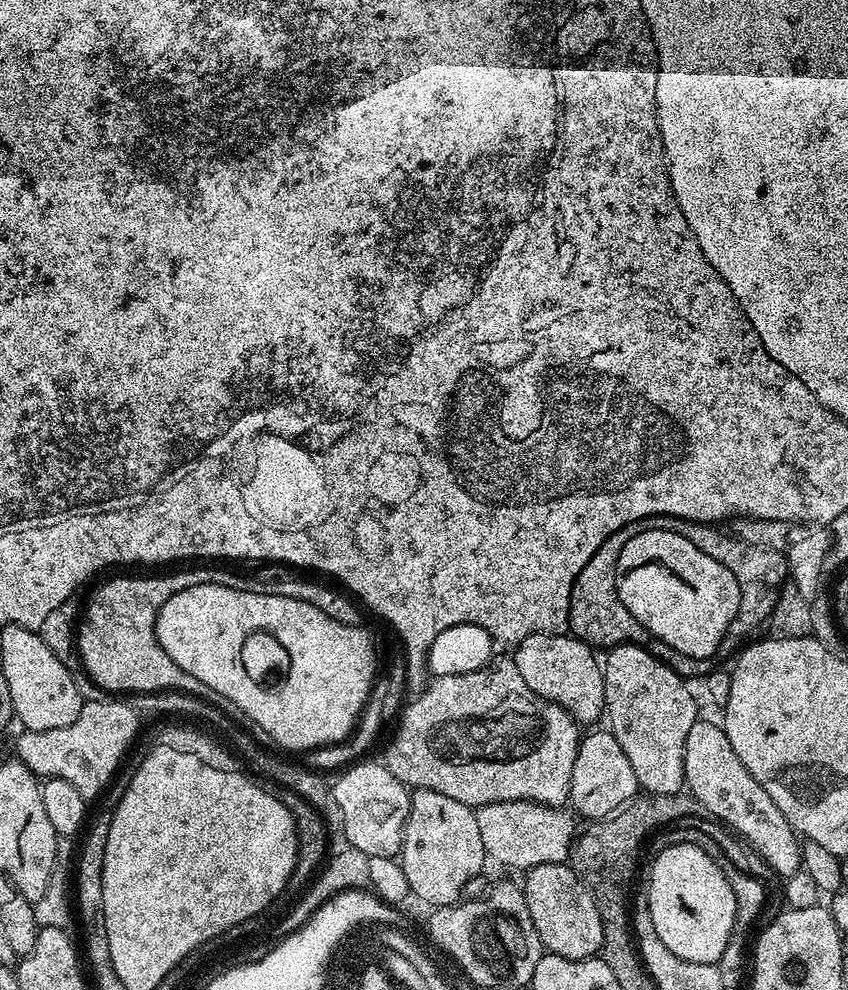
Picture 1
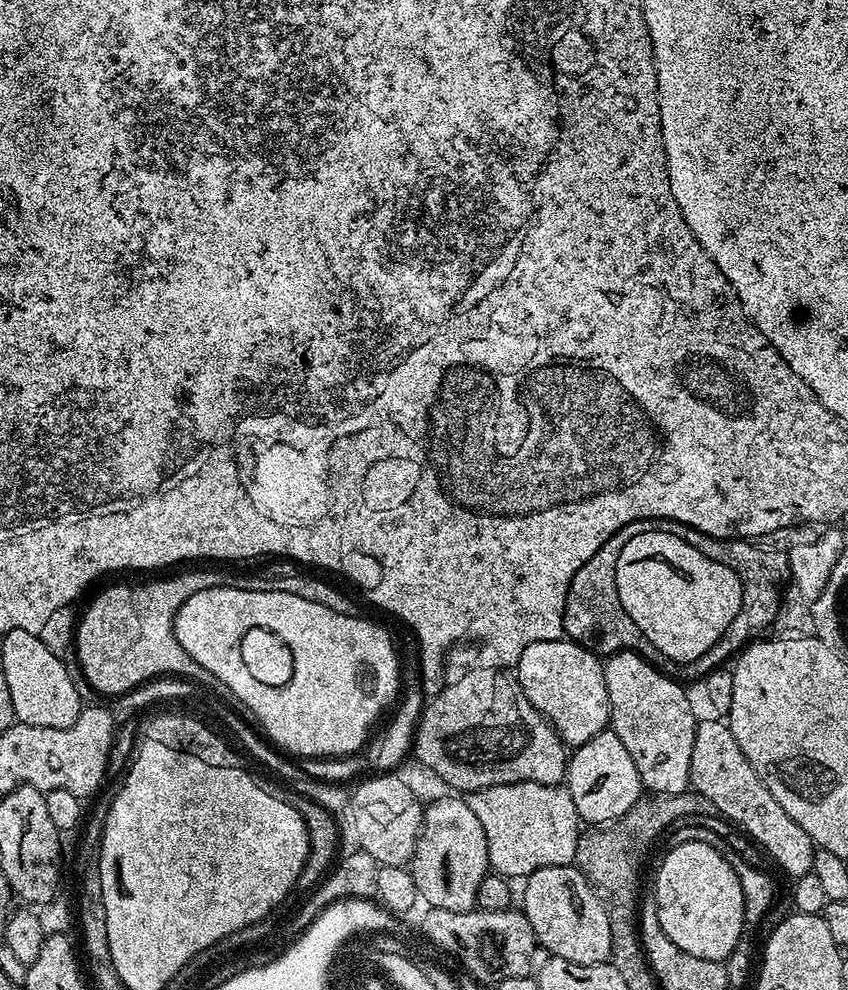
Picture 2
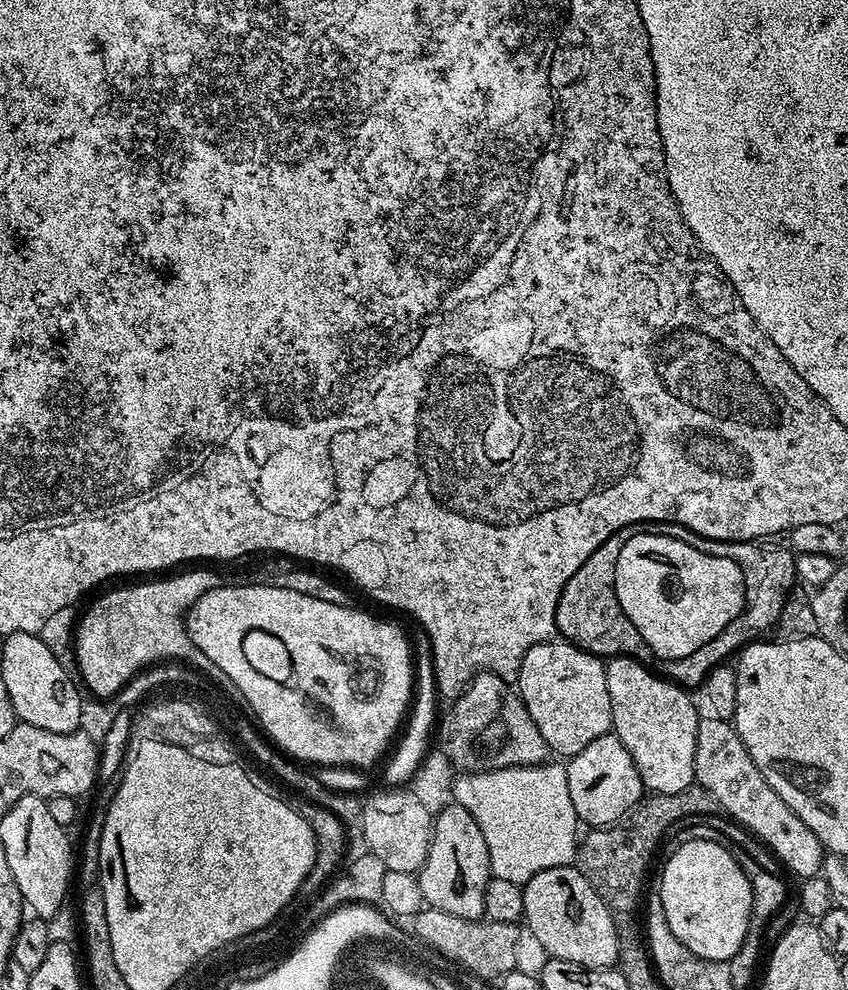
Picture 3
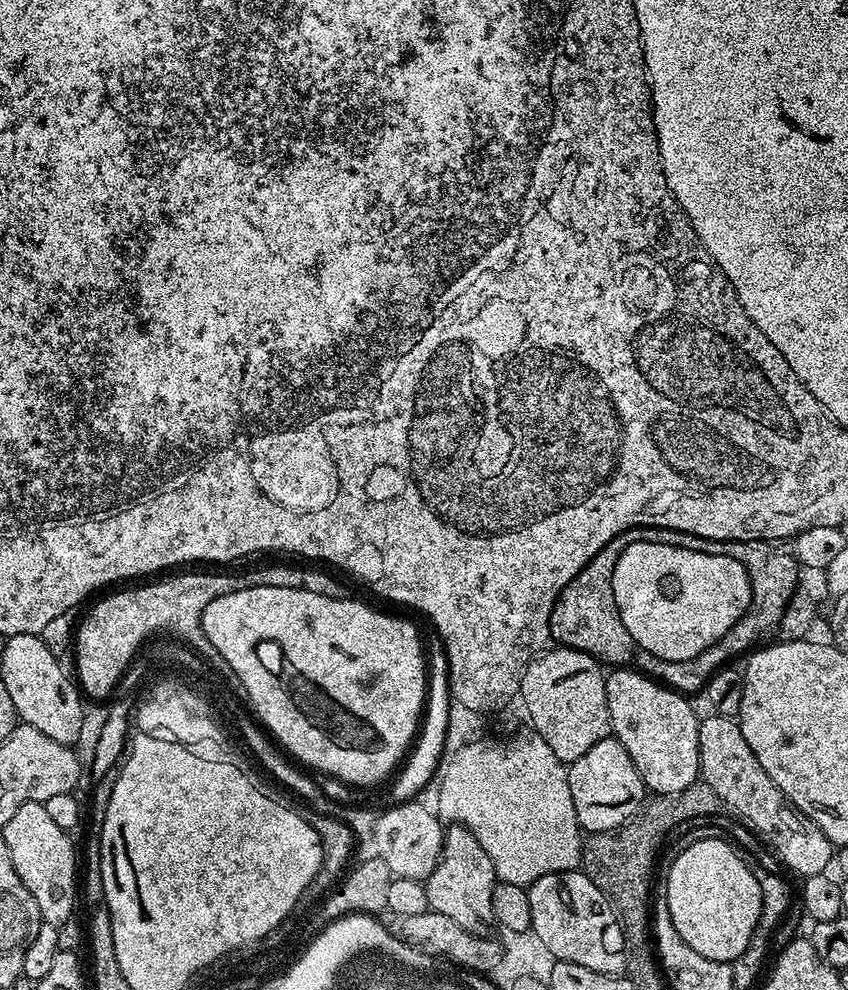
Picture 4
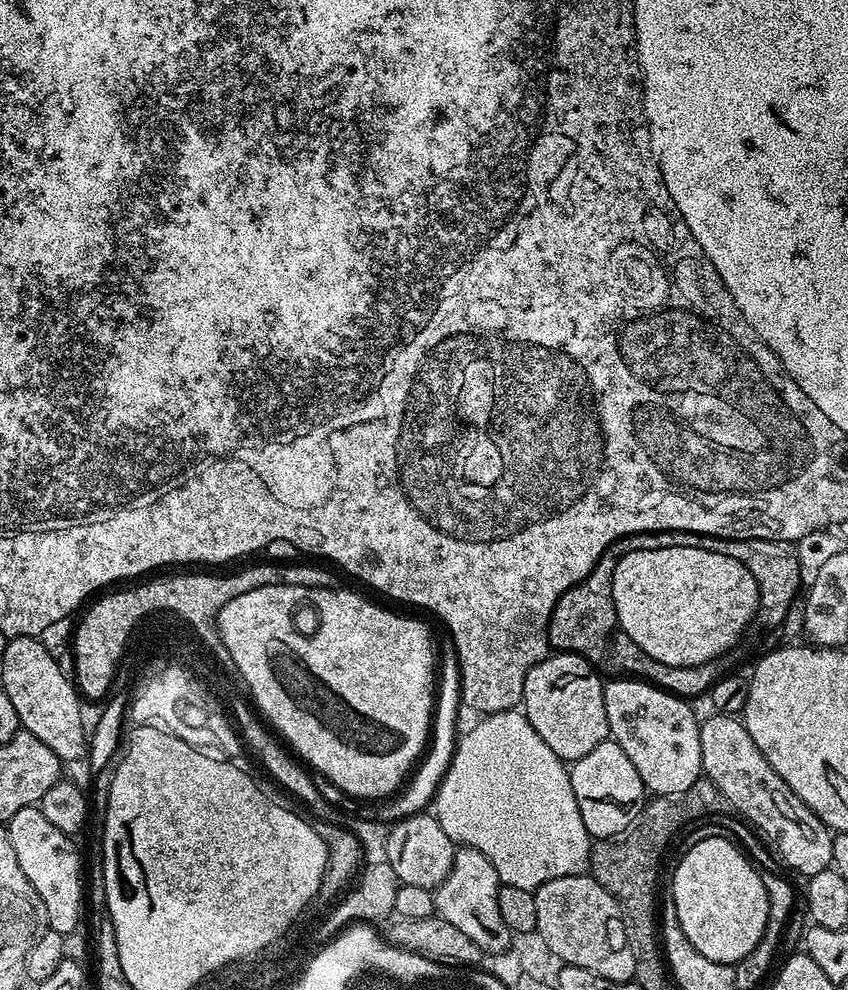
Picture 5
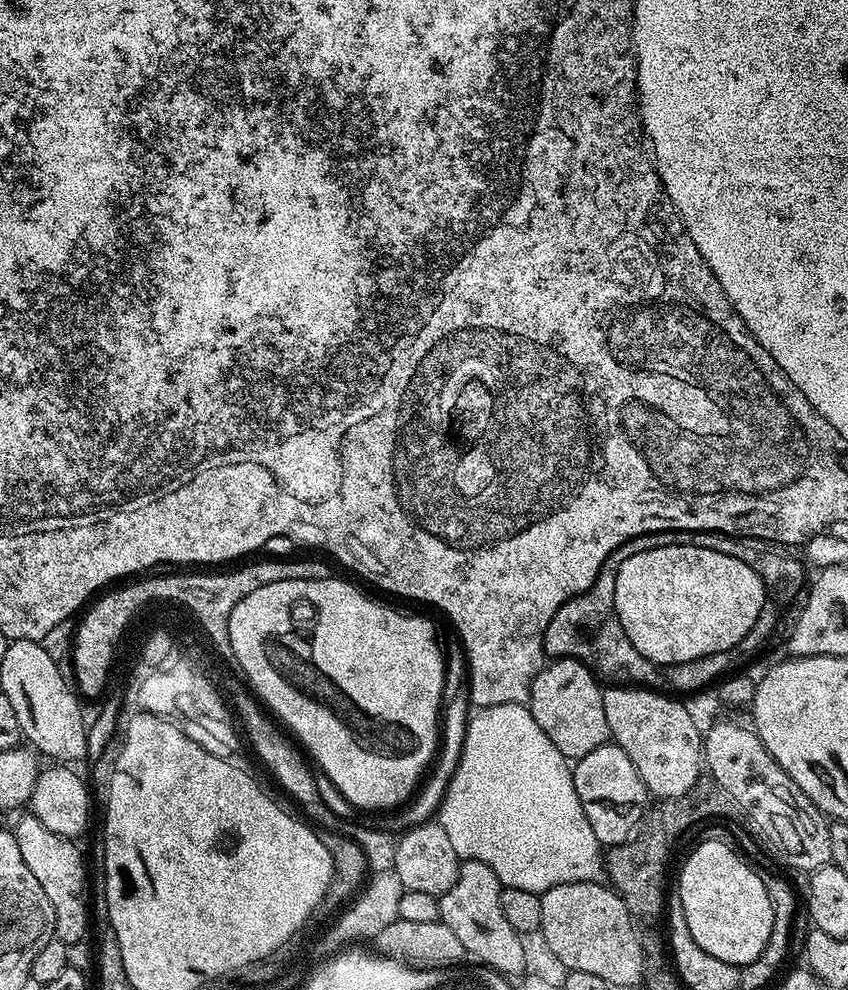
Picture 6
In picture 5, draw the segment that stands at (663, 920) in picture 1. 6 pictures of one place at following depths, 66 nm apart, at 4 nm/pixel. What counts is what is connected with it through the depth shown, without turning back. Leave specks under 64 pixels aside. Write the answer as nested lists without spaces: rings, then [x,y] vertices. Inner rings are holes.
[[[708,834],[704,841],[693,843],[676,864],[670,898],[678,910],[682,934],[706,958],[732,964],[746,958],[766,930],[768,900],[764,877],[748,872],[748,860],[724,836]]]

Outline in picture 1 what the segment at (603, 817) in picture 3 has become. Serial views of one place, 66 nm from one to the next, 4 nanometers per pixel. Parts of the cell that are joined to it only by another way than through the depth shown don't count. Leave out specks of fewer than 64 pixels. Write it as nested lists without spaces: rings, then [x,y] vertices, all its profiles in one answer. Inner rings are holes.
[[[603,731],[592,732],[589,736],[587,733],[580,741],[580,748],[576,751],[574,760],[574,778],[572,779],[570,804],[571,807],[576,807],[585,816],[585,821],[588,822],[602,820],[606,816],[619,812],[625,804],[635,800],[638,795],[634,769],[630,766],[630,761],[626,759],[626,754],[622,754],[622,746],[618,746],[618,738],[614,738],[611,731]]]

